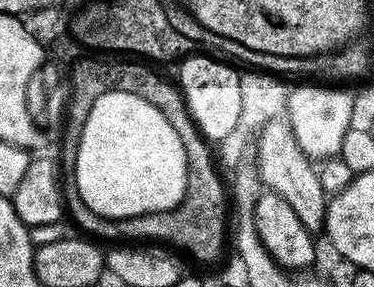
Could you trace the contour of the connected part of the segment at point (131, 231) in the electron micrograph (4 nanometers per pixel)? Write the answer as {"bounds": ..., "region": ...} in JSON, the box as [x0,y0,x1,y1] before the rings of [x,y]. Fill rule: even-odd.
{"bounds":[62,64,228,261],"region":[[[145,64],[142,68],[142,93],[146,93],[146,97],[150,97],[150,103],[154,101],[152,107],[156,107],[156,111],[160,111],[160,115],[164,115],[164,119],[168,119],[168,123],[172,123],[172,131],[176,131],[176,135],[180,135],[180,143],[184,143],[184,155],[188,163],[186,197],[176,208],[168,211],[111,219],[104,215],[96,215],[96,211],[92,211],[92,207],[78,205],[80,197],[78,188],[76,185],[70,185],[70,189],[62,189],[64,209],[68,217],[71,217],[83,229],[81,232],[91,238],[99,239],[98,237],[103,237],[104,240],[110,241],[106,243],[161,243],[179,254],[187,253],[194,261],[214,261],[226,249],[226,197],[228,201],[228,189],[227,186],[226,189],[222,186],[222,177],[218,174],[220,169],[216,164],[215,154],[213,152],[210,154],[211,142],[207,141],[202,132],[199,131],[198,124],[194,121],[194,117],[190,114],[190,109],[186,105],[186,99],[182,96],[181,88],[171,78],[170,82],[168,78],[161,77],[154,69],[157,68],[151,67],[149,64]]]}

